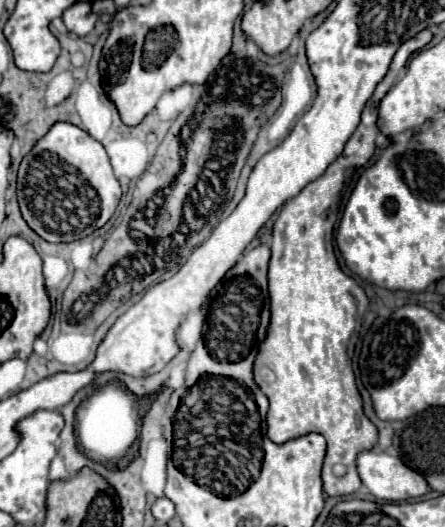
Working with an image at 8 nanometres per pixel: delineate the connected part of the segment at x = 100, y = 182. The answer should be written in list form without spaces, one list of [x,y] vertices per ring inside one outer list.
[[[56,122],[24,156],[18,170],[18,204],[26,224],[46,242],[76,242],[102,228],[122,196],[100,142],[74,124]]]

